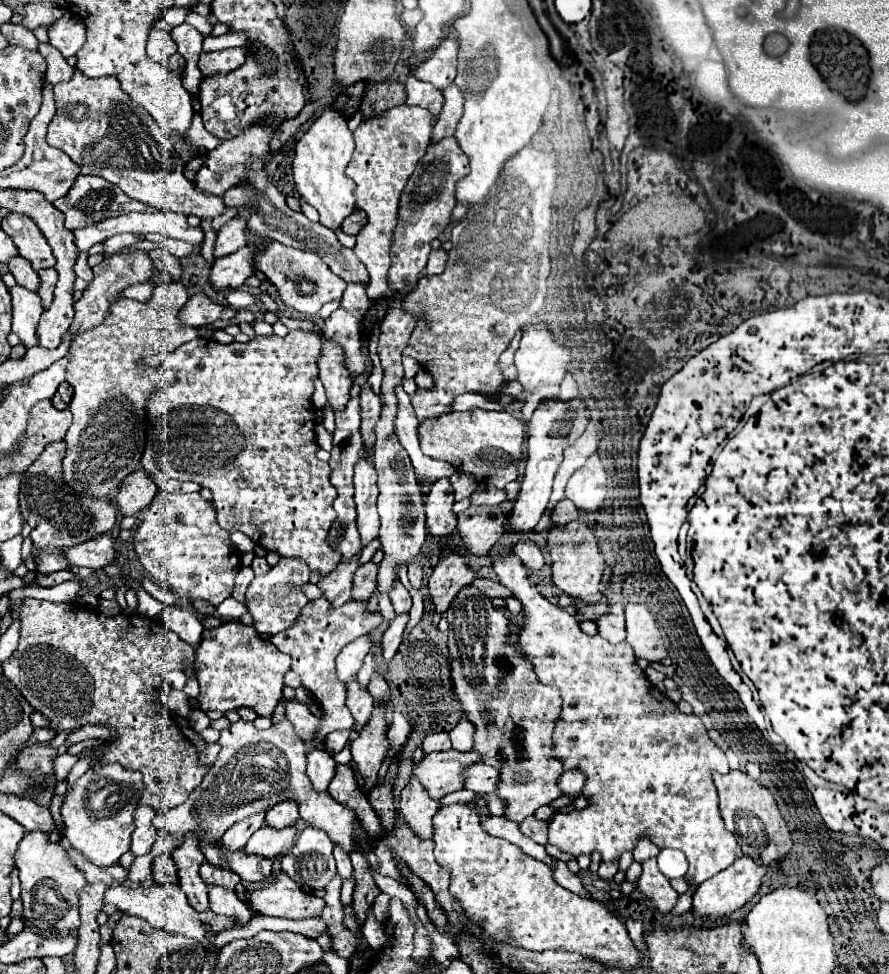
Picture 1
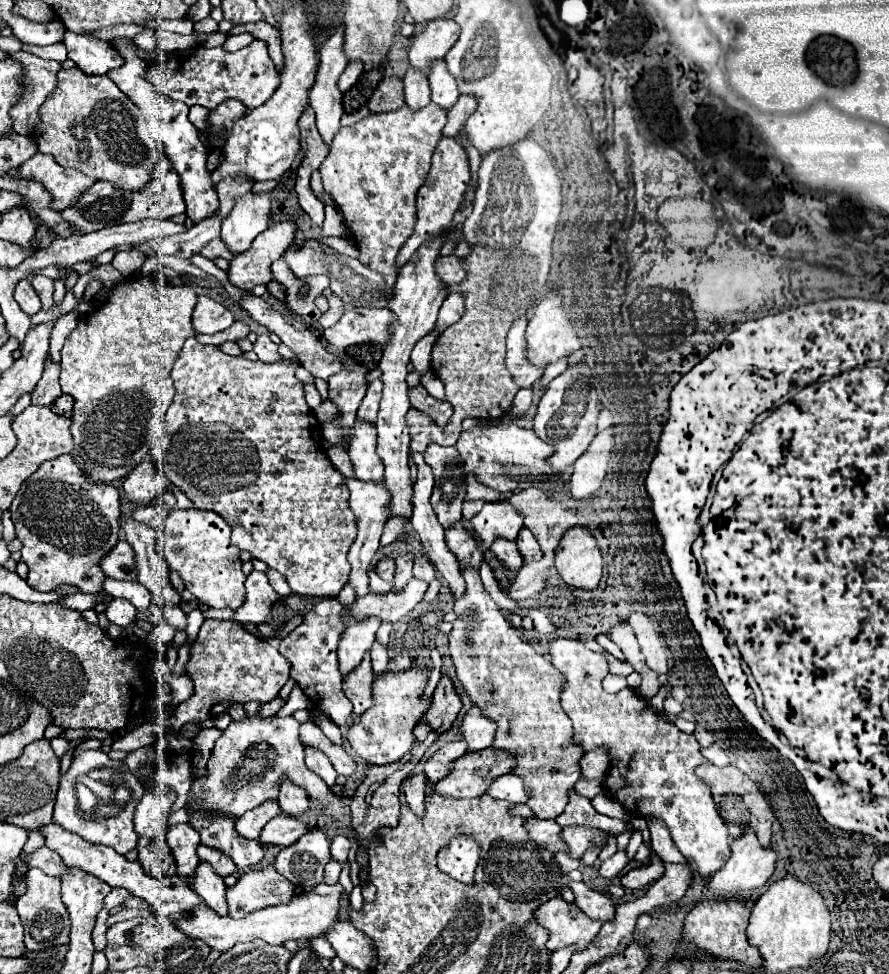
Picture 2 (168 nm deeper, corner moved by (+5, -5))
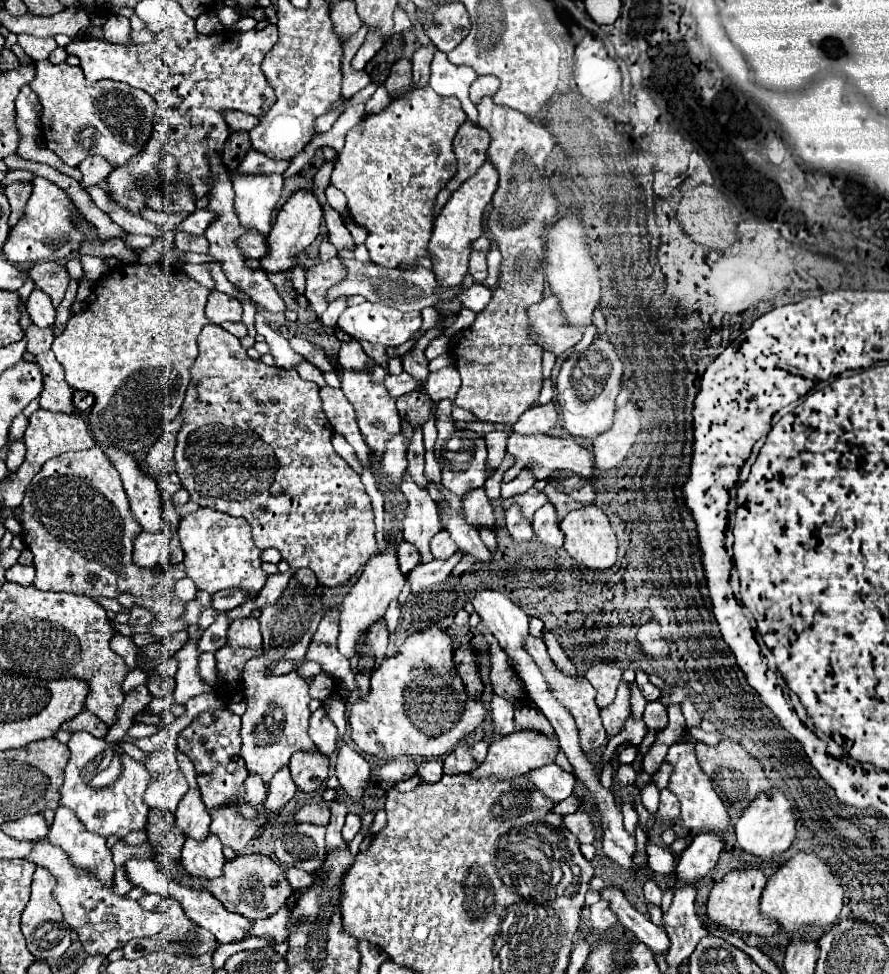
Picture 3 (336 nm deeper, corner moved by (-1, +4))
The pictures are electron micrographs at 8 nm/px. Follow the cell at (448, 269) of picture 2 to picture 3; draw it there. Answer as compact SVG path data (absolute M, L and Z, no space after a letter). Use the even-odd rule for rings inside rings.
M473 251L471 259L469 259L469 273L473 275L475 281L485 279L487 277L487 253L483 251Z

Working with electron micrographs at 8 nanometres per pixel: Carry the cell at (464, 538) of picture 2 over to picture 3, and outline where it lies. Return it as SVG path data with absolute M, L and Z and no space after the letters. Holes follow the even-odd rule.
M475 489L463 495L463 511L465 519L477 527L493 527L495 525L495 515L493 515L493 503L485 495L485 489Z

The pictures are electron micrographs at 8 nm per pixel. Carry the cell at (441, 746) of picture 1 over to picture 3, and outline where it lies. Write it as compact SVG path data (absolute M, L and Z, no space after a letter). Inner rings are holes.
M479 741L473 747L467 745L459 745L455 747L449 755L443 757L443 765L445 765L445 773L447 775L459 775L459 773L469 773L475 771L475 767L479 767L479 763L483 763L485 755L487 755L487 741Z

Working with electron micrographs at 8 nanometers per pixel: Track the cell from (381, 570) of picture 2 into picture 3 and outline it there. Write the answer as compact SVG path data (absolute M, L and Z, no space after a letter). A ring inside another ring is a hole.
M407 541L399 543L399 551L397 553L399 553L399 567L401 567L401 571L405 575L407 575L407 571L413 571L413 567L421 563L419 551L415 551L415 547L411 543L407 543Z

